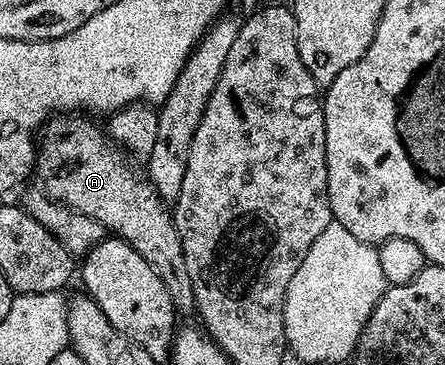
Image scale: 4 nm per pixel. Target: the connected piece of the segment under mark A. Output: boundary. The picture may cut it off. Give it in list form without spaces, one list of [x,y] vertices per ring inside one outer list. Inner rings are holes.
[[[55,115],[46,122],[40,133],[40,140],[36,145],[36,177],[38,173],[39,179],[42,180],[42,182],[40,182],[42,192],[48,194],[53,201],[59,201],[61,205],[67,205],[69,209],[75,209],[77,213],[83,213],[92,219],[96,219],[100,224],[102,224],[103,230],[110,232],[111,229],[111,231],[114,232],[111,234],[113,234],[115,238],[127,241],[127,243],[130,244],[130,248],[137,251],[138,257],[140,259],[144,259],[144,263],[148,267],[152,267],[152,271],[158,276],[158,278],[160,278],[162,287],[168,291],[168,295],[170,296],[171,306],[173,306],[177,312],[179,309],[182,313],[193,314],[195,312],[195,308],[194,296],[192,295],[192,278],[188,276],[188,267],[184,267],[184,247],[180,247],[180,235],[176,231],[176,223],[174,222],[174,215],[171,206],[167,204],[167,202],[163,201],[162,196],[154,190],[154,184],[151,183],[149,177],[143,175],[139,170],[138,174],[137,171],[130,166],[130,164],[132,164],[131,158],[127,156],[127,154],[123,152],[115,142],[110,140],[107,130],[103,128],[103,126],[101,129],[101,127],[94,121],[97,120],[91,119],[86,115]]]

